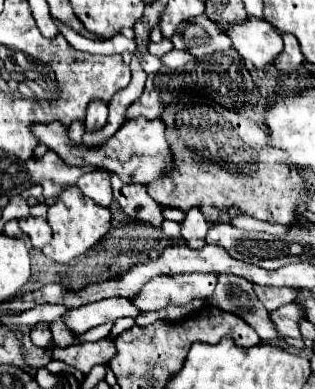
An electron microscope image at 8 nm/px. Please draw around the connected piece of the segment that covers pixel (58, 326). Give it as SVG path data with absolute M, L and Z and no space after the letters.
M57 317L53 321L47 323L47 327L51 329L51 335L53 335L53 345L55 347L69 347L69 345L79 345L79 333L71 331L67 327L67 323L63 321L63 317Z

